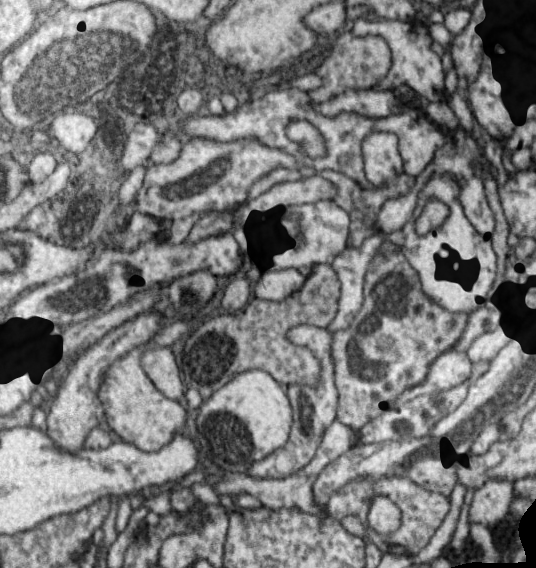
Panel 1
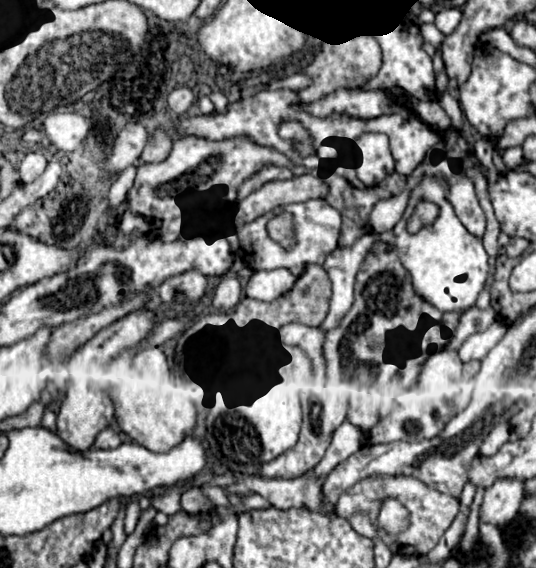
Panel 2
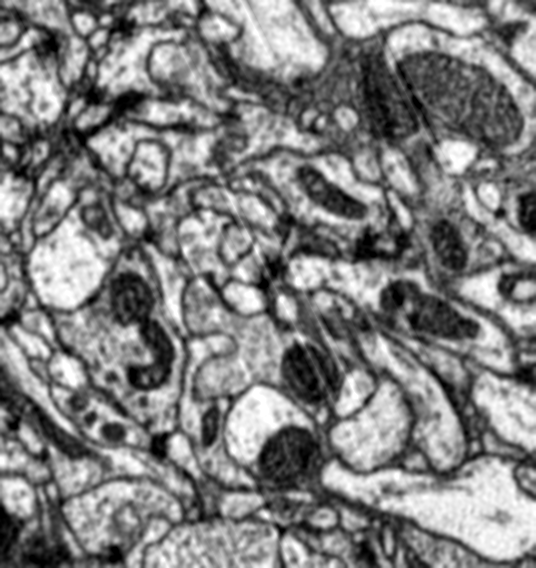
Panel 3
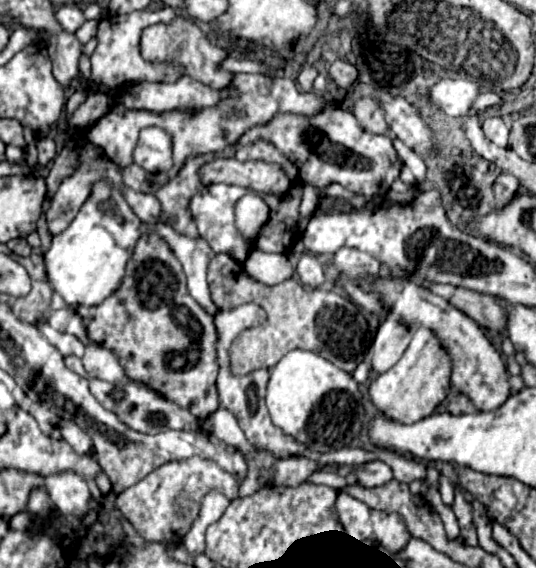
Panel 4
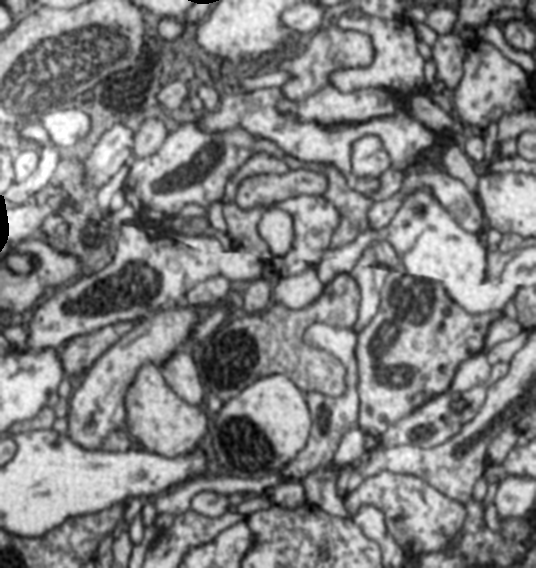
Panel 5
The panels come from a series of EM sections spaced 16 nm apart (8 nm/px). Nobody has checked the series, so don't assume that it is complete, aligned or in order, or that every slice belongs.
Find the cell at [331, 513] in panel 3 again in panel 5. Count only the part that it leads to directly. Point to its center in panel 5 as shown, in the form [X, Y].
[209, 505]

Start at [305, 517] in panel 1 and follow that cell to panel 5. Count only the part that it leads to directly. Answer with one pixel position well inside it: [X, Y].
[304, 557]

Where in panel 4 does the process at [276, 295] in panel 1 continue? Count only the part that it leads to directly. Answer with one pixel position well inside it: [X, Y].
[270, 270]

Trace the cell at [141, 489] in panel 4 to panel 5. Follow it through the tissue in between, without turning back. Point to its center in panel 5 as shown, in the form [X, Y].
[419, 519]

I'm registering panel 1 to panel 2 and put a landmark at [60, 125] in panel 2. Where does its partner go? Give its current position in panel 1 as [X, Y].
[69, 126]

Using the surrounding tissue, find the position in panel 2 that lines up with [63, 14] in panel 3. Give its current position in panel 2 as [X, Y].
[470, 13]

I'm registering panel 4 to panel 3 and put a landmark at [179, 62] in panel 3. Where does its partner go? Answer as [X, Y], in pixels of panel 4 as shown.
[170, 43]

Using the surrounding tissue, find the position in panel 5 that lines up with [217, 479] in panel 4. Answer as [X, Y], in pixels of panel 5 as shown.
[364, 497]

